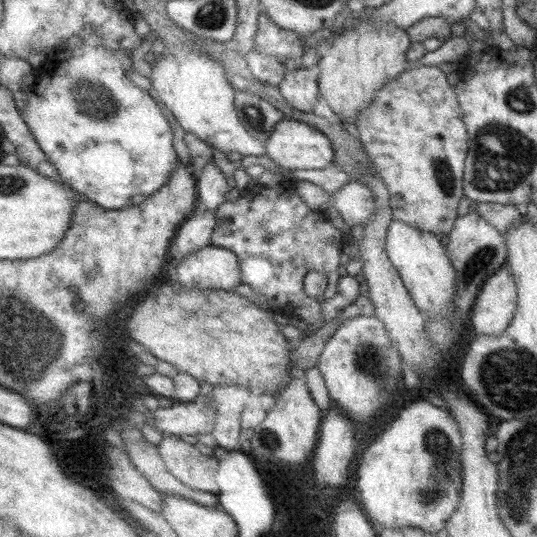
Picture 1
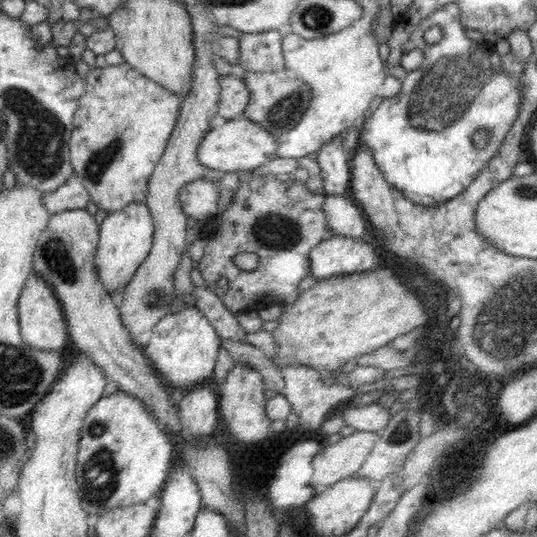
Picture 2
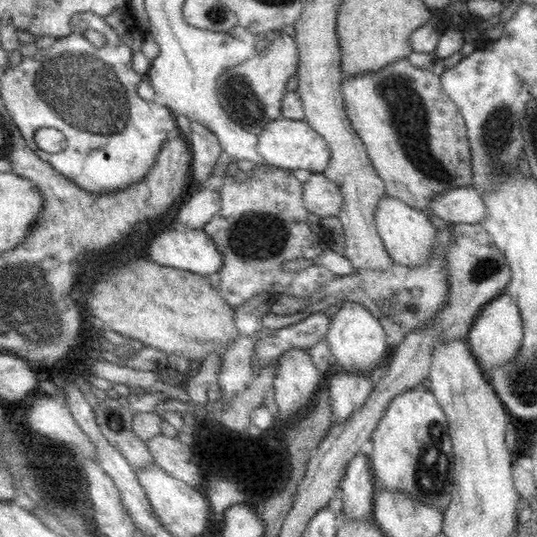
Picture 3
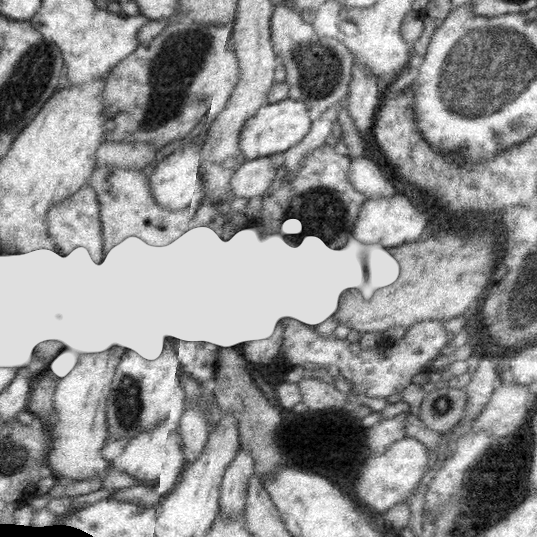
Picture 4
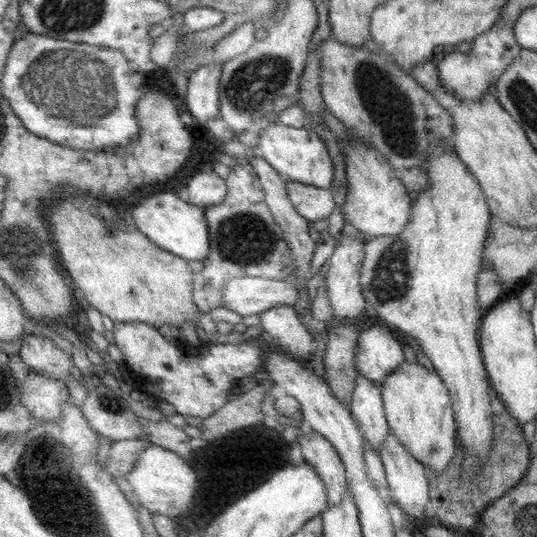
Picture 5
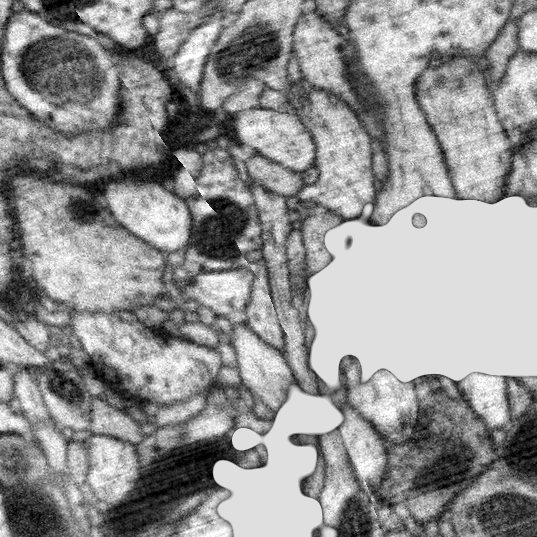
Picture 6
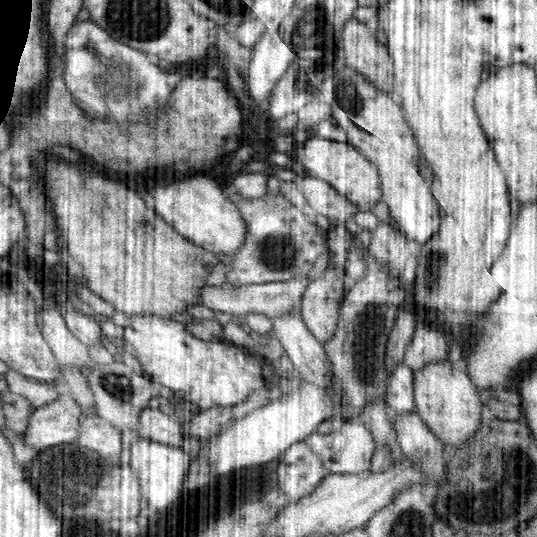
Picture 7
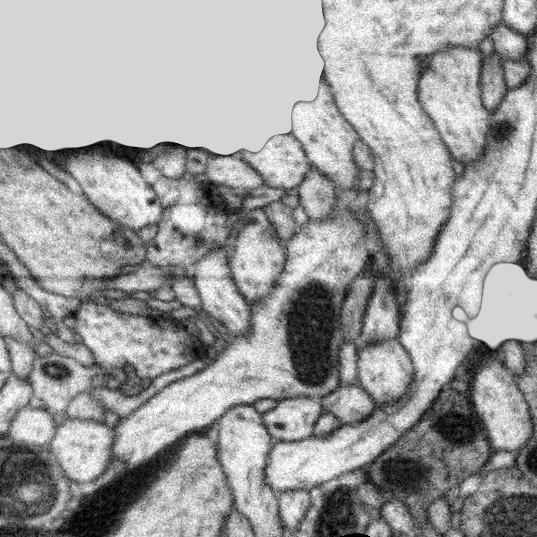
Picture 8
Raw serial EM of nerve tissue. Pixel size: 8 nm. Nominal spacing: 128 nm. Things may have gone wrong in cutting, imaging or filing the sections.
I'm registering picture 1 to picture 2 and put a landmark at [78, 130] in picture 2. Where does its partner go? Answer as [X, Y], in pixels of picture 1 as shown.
[459, 135]

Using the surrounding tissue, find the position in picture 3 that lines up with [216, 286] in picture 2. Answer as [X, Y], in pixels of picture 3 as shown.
[327, 289]

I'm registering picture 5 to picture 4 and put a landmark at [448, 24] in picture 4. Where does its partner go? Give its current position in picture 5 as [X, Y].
[117, 48]

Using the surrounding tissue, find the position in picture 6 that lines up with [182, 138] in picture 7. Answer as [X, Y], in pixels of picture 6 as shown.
[124, 124]

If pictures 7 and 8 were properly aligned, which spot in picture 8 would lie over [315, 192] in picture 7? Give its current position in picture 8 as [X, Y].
[237, 173]

